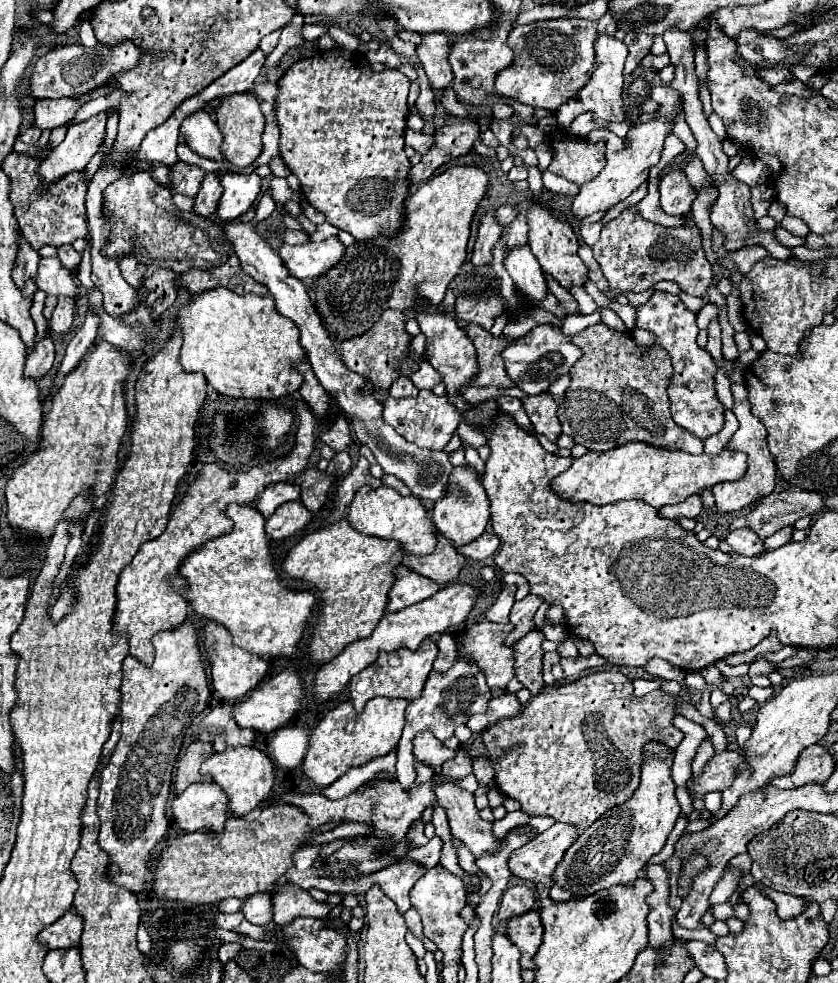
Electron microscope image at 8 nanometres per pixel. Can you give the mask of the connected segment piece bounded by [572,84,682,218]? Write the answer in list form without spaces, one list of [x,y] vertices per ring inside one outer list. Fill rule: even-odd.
[[[662,84],[662,86],[652,88],[650,98],[658,102],[656,118],[634,126],[624,140],[608,130],[592,130],[586,136],[590,142],[598,142],[598,140],[606,142],[606,166],[602,168],[602,172],[594,180],[580,186],[580,194],[572,202],[572,212],[578,218],[586,218],[594,212],[608,210],[614,204],[618,204],[620,200],[624,200],[634,188],[638,188],[648,178],[650,168],[660,162],[660,156],[664,150],[664,140],[668,134],[672,134],[674,120],[682,112],[682,96],[678,90],[670,88],[670,84]]]

